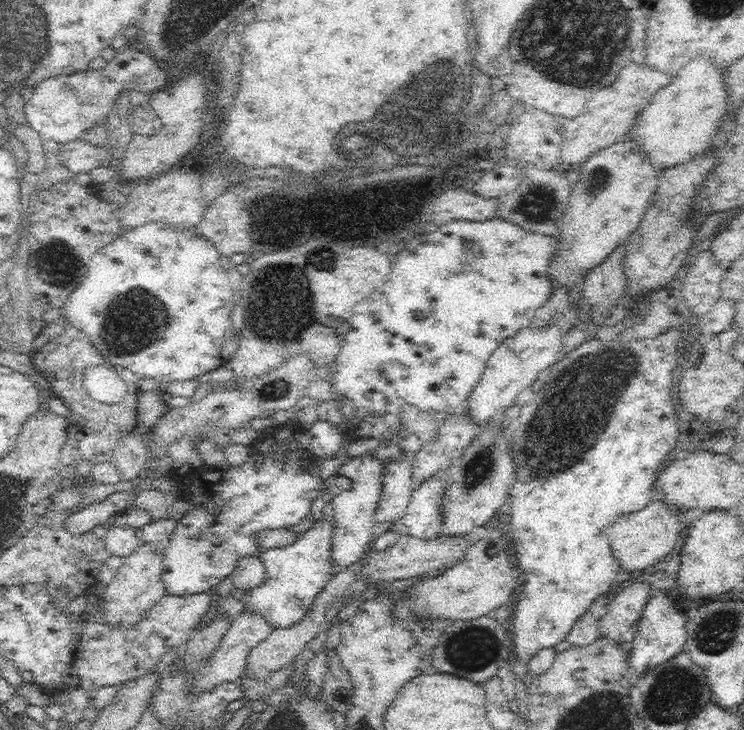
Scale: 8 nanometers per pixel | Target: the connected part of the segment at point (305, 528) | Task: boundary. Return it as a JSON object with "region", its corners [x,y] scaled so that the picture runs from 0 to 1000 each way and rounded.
{"region":[[[415,708],[407,718],[392,723],[392,740],[362,751],[351,760],[352,770],[360,784],[360,796],[336,810],[325,822],[331,833],[359,844],[371,859],[390,858],[409,844],[417,833],[419,821],[430,811],[433,803],[445,795],[449,779],[444,770],[445,734],[450,725],[448,712],[421,712]]]}

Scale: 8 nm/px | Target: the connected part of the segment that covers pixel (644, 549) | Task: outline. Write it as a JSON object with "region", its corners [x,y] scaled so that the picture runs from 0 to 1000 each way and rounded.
{"region":[[[876,685],[860,701],[831,707],[817,723],[817,729],[820,729],[825,762],[836,770],[839,781],[855,781],[855,778],[868,778],[868,775],[882,773],[903,751],[911,751],[918,742],[923,721],[925,712],[911,710],[909,700],[901,699],[892,688]]]}

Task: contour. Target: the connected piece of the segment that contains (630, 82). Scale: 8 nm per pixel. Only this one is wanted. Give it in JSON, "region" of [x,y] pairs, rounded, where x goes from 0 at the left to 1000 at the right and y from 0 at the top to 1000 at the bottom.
{"region":[[[858,85],[841,88],[820,118],[806,121],[806,126],[798,126],[790,134],[790,142],[780,159],[758,162],[754,203],[757,219],[767,225],[784,225],[808,203],[823,200],[832,190],[845,185],[860,153],[876,140],[879,129],[901,112],[903,107],[895,99],[879,96],[874,88],[858,88]]]}

